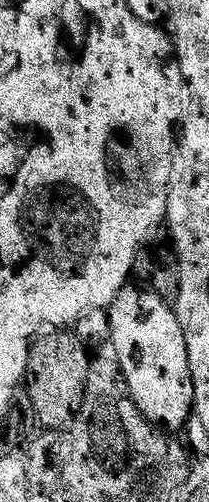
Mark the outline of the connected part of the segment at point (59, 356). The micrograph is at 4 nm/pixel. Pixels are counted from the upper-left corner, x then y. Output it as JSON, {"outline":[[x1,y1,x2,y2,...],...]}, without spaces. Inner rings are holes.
{"outline":[[48,330,31,341,28,350,26,395,31,415,36,415,41,429,59,430,72,421,76,411,80,409,86,390,89,359,89,349,72,330]]}

